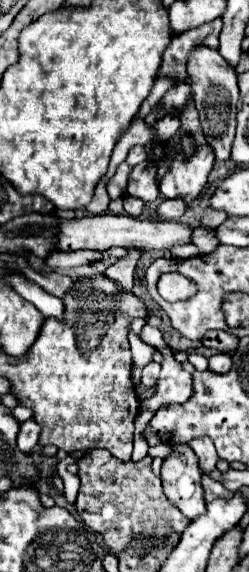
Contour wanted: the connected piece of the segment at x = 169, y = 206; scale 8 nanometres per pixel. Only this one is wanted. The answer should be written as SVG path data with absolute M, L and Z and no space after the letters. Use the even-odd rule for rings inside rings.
M178 198L164 200L164 202L160 204L158 212L160 212L160 216L164 216L164 218L180 218L180 216L186 212L186 204L184 204L182 198L180 198L180 200L178 200Z

